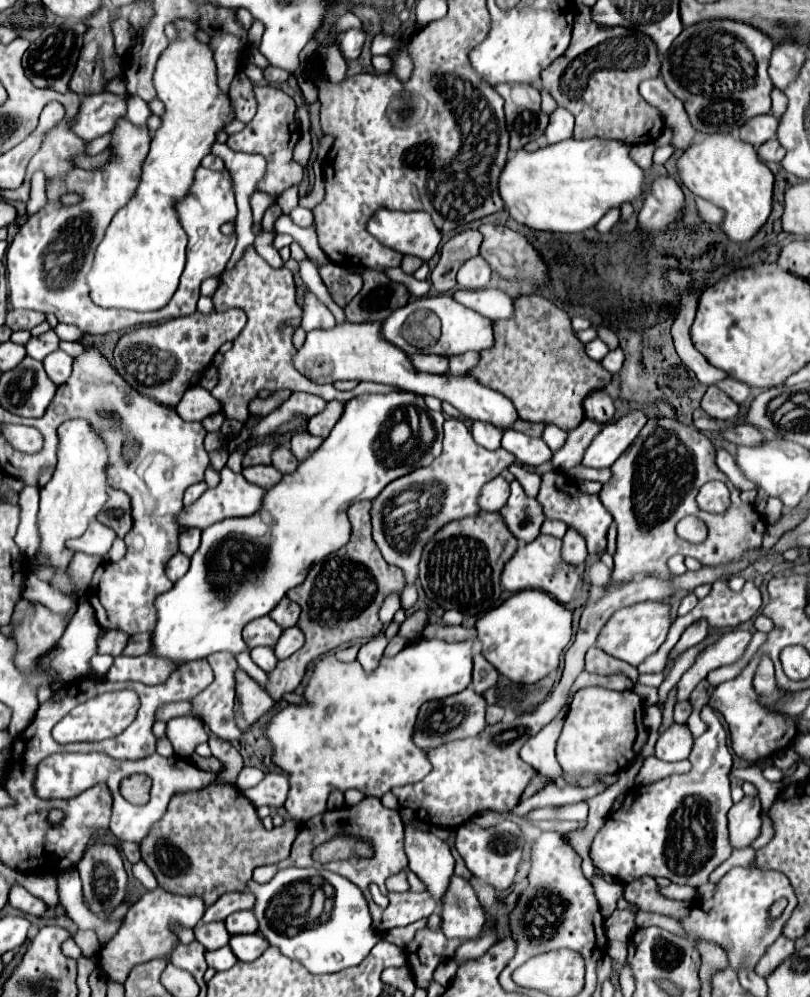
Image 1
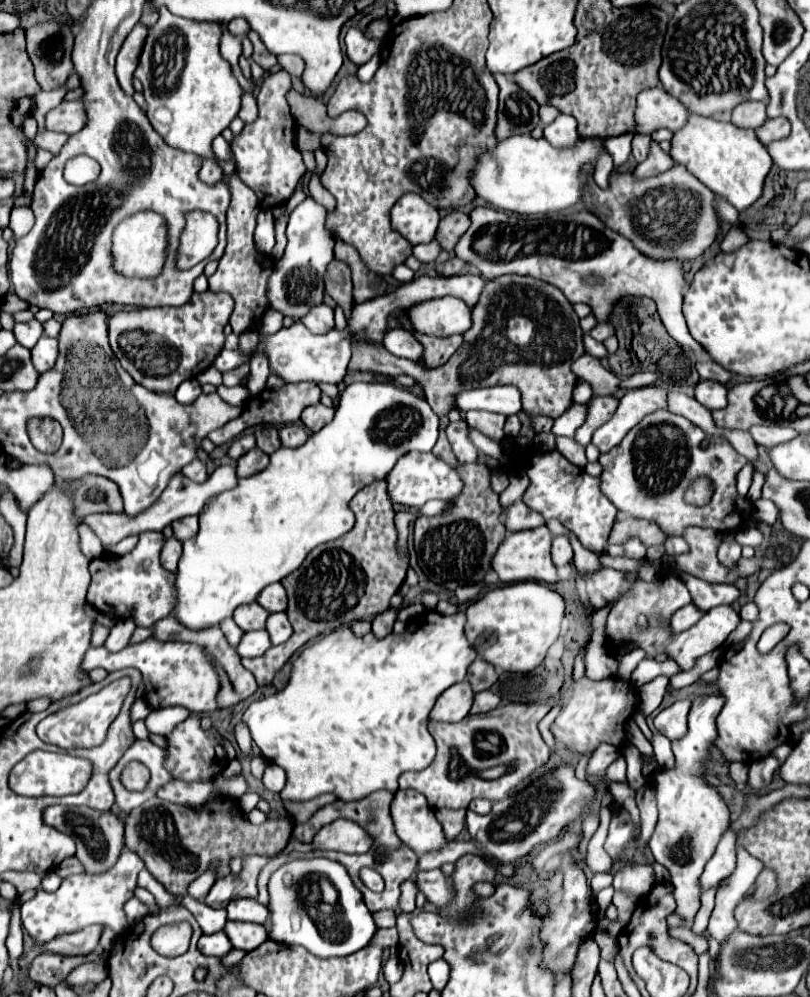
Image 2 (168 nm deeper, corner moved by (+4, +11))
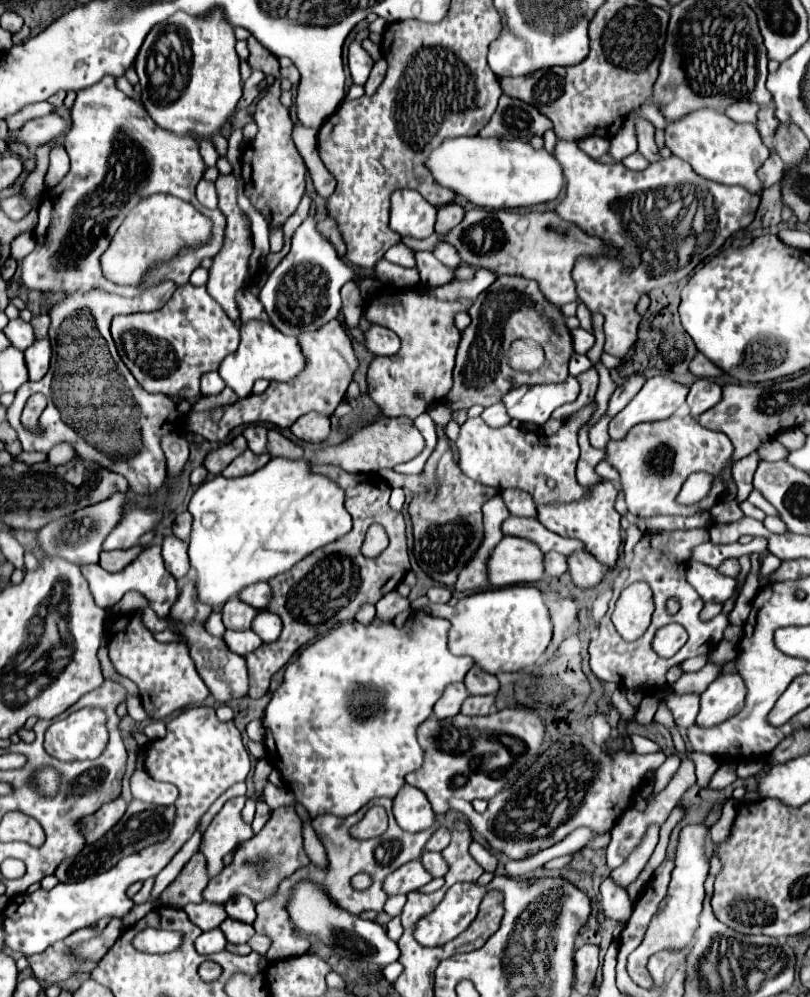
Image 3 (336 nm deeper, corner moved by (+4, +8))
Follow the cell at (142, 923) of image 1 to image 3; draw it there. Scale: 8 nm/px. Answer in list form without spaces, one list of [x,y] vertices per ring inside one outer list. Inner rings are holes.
[[[237,796],[225,802],[221,812],[207,826],[201,842],[201,852],[207,858],[207,876],[215,878],[223,870],[223,856],[229,854],[237,844],[253,836],[251,824],[241,816],[245,796]]]

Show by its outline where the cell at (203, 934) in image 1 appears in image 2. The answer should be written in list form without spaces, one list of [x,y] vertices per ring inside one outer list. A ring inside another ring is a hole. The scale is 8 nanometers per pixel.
[[[185,895],[181,905],[187,907],[193,913],[193,917],[197,919],[197,923],[203,929],[205,935],[221,931],[225,927],[225,921],[227,921],[227,911],[225,909],[211,909],[209,905],[205,905],[203,901],[193,899],[191,895]]]

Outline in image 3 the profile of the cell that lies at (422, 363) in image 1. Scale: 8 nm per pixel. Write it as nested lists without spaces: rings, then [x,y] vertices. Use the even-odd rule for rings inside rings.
[[[375,324],[371,330],[365,332],[365,340],[367,340],[367,348],[375,354],[375,356],[395,356],[399,352],[399,336],[385,328]]]

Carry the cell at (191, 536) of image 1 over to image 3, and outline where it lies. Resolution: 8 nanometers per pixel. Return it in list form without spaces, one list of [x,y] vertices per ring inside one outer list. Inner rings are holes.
[[[183,512],[175,518],[175,524],[173,524],[173,534],[183,540],[183,542],[189,542],[189,536],[191,536],[191,522],[193,522],[193,516],[189,512]]]

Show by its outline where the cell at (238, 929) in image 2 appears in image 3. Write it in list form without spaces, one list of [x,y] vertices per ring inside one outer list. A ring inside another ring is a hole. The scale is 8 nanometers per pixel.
[[[227,918],[221,926],[219,926],[225,934],[225,938],[231,942],[231,944],[245,944],[251,940],[251,936],[255,934],[253,926],[251,924],[243,924],[243,922],[237,922],[233,918]]]

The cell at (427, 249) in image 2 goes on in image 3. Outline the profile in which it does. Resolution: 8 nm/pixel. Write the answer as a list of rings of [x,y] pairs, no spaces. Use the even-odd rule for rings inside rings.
[[[437,242],[437,246],[435,246],[431,252],[433,252],[433,256],[435,256],[439,262],[443,262],[445,266],[457,268],[459,262],[461,262],[461,260],[457,258],[455,248],[453,248],[449,242]]]

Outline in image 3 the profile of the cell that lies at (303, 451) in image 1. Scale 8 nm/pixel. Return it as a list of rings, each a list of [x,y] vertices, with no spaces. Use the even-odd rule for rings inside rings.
[[[269,430],[269,442],[267,450],[271,456],[285,456],[285,458],[301,458],[303,448],[285,438],[279,430]]]

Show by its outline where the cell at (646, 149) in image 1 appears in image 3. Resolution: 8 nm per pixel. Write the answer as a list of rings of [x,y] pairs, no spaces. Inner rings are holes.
[[[633,152],[631,156],[627,156],[627,158],[623,160],[623,164],[625,164],[627,168],[631,168],[631,170],[643,170],[643,168],[649,166],[649,162],[647,162],[639,152]]]

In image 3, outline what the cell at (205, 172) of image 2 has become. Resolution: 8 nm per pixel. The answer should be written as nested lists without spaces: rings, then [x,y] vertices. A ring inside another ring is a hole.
[[[201,180],[197,184],[197,198],[203,206],[207,208],[217,208],[217,190],[215,190],[215,184],[209,182],[209,180]]]

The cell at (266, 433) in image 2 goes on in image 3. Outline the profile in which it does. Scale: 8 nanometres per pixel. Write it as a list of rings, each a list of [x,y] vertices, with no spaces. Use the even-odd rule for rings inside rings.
[[[251,424],[245,428],[243,436],[247,438],[249,450],[253,450],[255,454],[263,454],[267,452],[267,428],[263,424]]]

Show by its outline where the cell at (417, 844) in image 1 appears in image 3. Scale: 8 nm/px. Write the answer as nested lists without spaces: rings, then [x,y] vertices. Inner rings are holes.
[[[405,784],[393,800],[393,816],[405,832],[429,830],[435,824],[435,812],[421,790]]]

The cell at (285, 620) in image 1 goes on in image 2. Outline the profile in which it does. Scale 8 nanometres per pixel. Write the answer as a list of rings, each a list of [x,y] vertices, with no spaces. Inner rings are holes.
[[[273,583],[273,585],[265,587],[265,591],[261,591],[261,595],[257,597],[257,603],[263,609],[267,609],[269,613],[285,611],[287,609],[287,593],[281,583]]]

